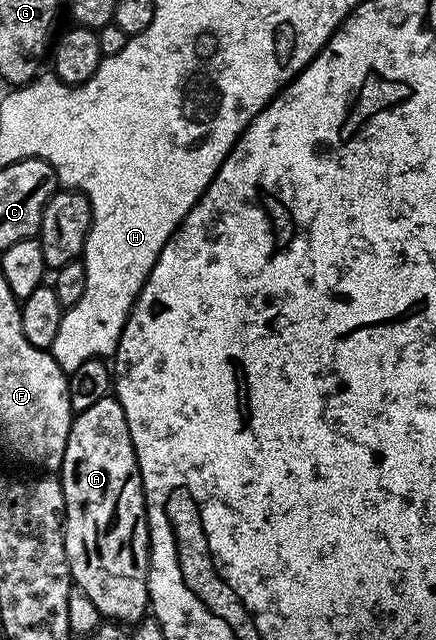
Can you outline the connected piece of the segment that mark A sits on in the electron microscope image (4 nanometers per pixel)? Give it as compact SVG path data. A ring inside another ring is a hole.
M109 395L98 399L98 403L93 403L86 407L86 411L75 414L72 418L72 430L66 443L64 458L58 470L60 486L64 492L64 546L66 547L66 559L72 572L72 580L75 588L80 589L88 596L88 601L101 613L101 618L115 619L117 622L135 623L143 621L150 609L148 599L148 510L144 508L144 483L140 480L140 468L136 462L136 452L130 439L130 427L126 423L124 408L115 396Z

